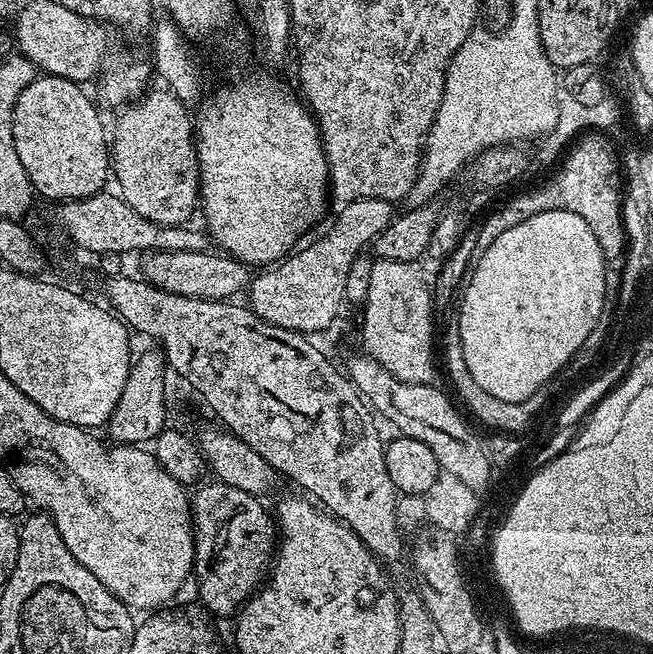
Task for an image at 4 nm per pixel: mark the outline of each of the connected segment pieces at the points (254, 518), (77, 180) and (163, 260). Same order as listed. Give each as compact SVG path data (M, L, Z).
M209 481L201 483L190 498L195 534L194 584L196 580L199 601L211 615L231 617L256 591L271 569L278 528L259 497L228 483Z
M47 74L37 75L34 82L30 82L30 86L26 86L26 90L22 90L22 94L18 94L18 102L12 111L12 133L14 134L14 150L18 150L18 158L22 161L22 166L26 166L26 174L30 178L33 189L37 193L40 192L46 199L51 202L63 202L65 200L81 200L87 196L92 196L95 192L101 191L105 187L104 184L110 180L110 136L106 131L106 124L100 121L100 112L92 105L90 97L84 93L85 89L79 84L75 84L73 80L66 78L58 78L57 76L49 76Z
M216 250L206 252L150 252L143 257L143 279L155 288L179 296L197 296L199 300L226 300L245 291L252 283L253 269Z

